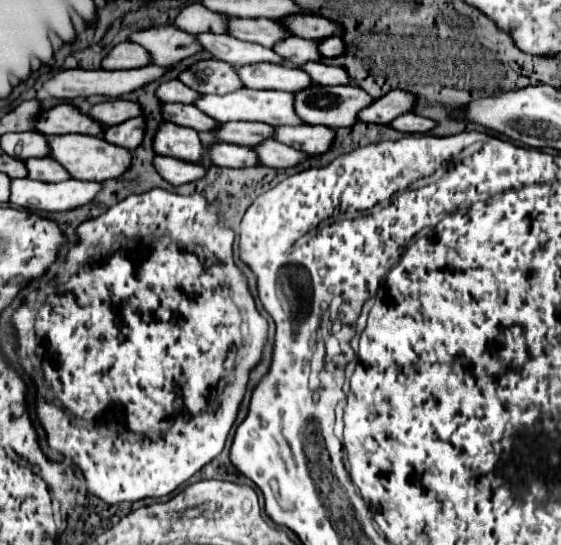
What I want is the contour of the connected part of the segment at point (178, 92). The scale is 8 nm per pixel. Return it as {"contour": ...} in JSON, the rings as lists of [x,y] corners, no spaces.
{"contour":[[[172,79],[168,83],[162,83],[158,87],[156,95],[164,103],[188,103],[188,105],[192,105],[196,101],[196,97],[198,97],[198,93],[192,91],[190,87],[186,87],[180,79]]]}

